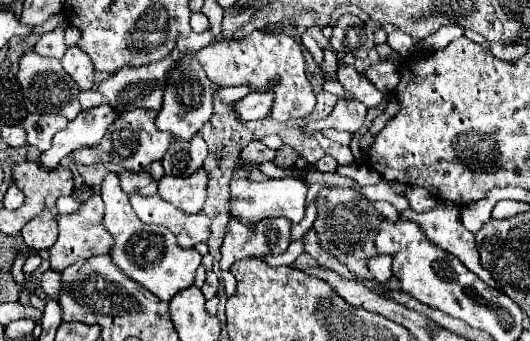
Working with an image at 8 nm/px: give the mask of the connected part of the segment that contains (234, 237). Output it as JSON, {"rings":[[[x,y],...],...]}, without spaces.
{"rings":[[[282,217],[262,219],[254,225],[244,225],[238,219],[230,219],[222,243],[220,267],[228,271],[234,261],[252,255],[262,257],[266,253],[284,253],[290,245],[290,227],[292,223]]]}

